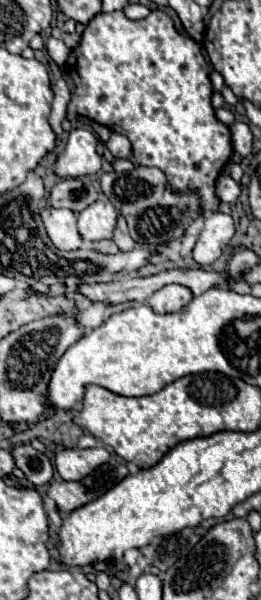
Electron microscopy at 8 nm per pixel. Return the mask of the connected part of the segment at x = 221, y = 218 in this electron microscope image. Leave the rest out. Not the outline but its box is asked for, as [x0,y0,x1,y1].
[193,211,235,265]

